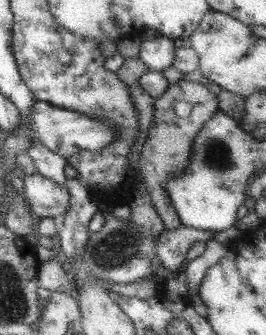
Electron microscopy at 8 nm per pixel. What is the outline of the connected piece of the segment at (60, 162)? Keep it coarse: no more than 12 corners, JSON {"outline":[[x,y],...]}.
{"outline":[[32,142],[27,153],[38,174],[68,189],[65,157]]}

